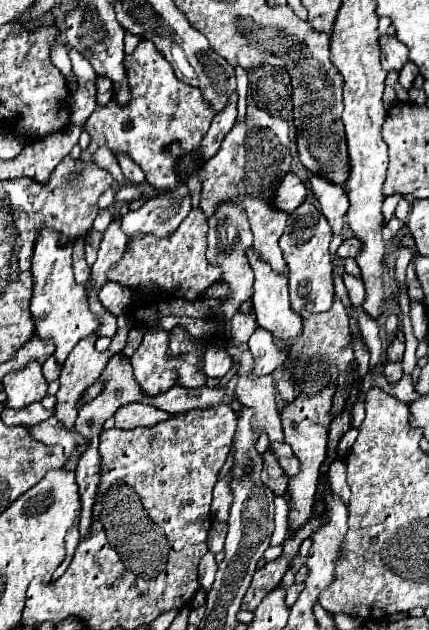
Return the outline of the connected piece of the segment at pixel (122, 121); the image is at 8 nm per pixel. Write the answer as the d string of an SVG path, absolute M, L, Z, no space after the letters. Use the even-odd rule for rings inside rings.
M142 40L138 44L138 48L134 50L134 54L126 56L126 72L130 74L130 92L132 92L132 100L126 108L118 108L118 104L114 104L114 100L110 100L108 106L98 106L84 130L92 136L92 142L90 142L90 148L82 152L80 160L86 160L86 162L92 162L92 154L100 148L100 146L108 146L114 154L118 152L126 152L132 160L136 160L136 164L144 170L146 174L146 180L150 186L154 186L156 190L170 190L170 188L176 188L178 184L182 184L180 176L178 176L178 170L176 170L176 164L174 164L174 158L168 156L168 144L172 144L174 140L180 142L182 150L186 152L192 152L202 136L208 132L210 128L210 122L214 118L214 114L206 108L206 104L202 104L202 94L198 92L198 88L194 86L188 86L184 82L180 82L170 66L170 62L156 50L156 46L150 42L150 40Z

